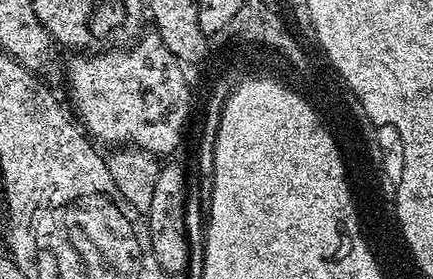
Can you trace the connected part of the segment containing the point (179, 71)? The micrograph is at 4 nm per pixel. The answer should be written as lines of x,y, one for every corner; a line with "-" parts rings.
157,31
147,32
136,42
118,47
121,48
118,52
101,50
96,54
74,55
77,57
69,64
69,96
77,107
75,116
80,127
98,145
132,146
164,158
168,152
176,150
181,131
189,120
189,80
181,61
163,46
163,38
159,38

